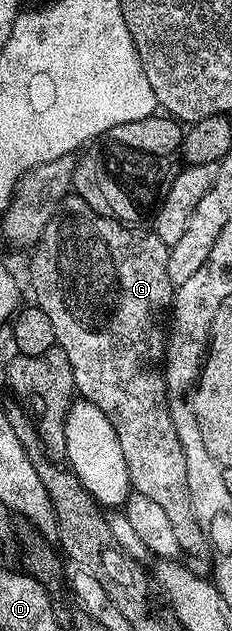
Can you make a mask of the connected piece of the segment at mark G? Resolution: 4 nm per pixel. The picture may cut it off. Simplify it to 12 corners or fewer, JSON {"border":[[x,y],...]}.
{"border":[[71,196],[30,281],[133,492],[178,548],[188,495],[162,362],[170,246]]}

